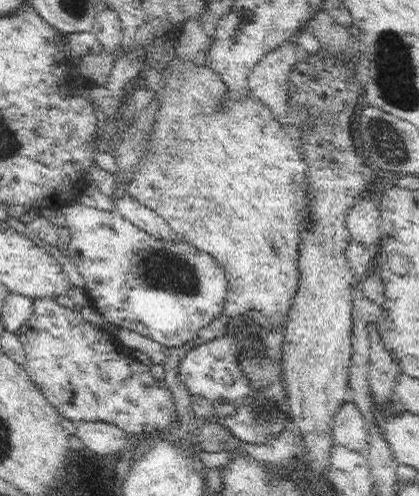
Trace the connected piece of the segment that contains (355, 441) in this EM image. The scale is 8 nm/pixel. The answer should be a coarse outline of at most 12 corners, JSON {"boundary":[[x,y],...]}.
{"boundary":[[348,402],[334,418],[336,443],[353,452],[369,446],[370,424]]}

